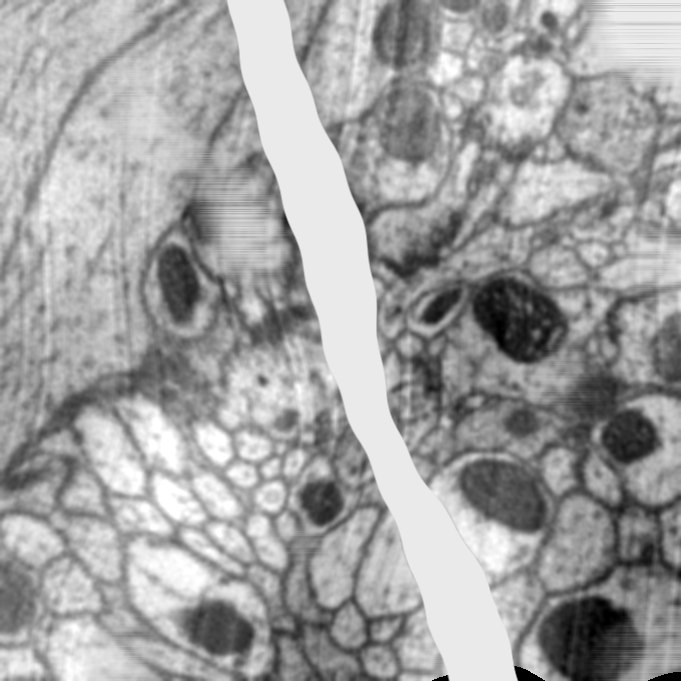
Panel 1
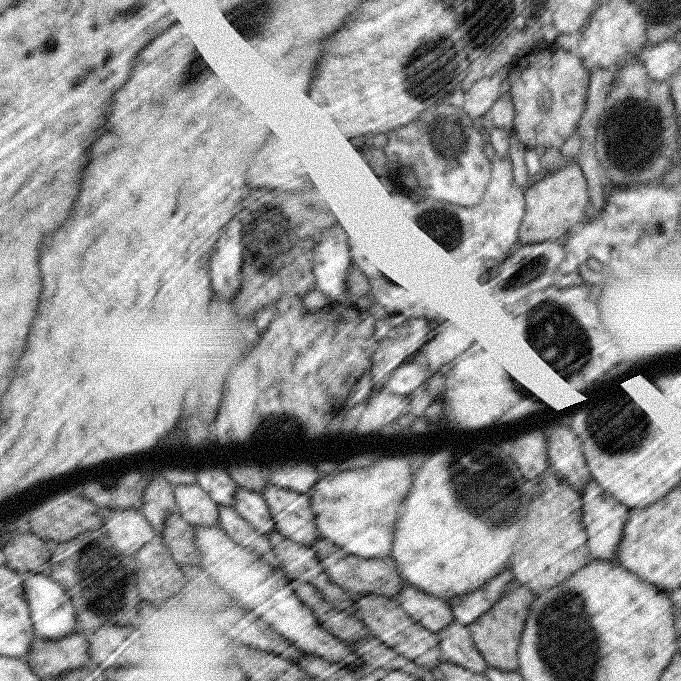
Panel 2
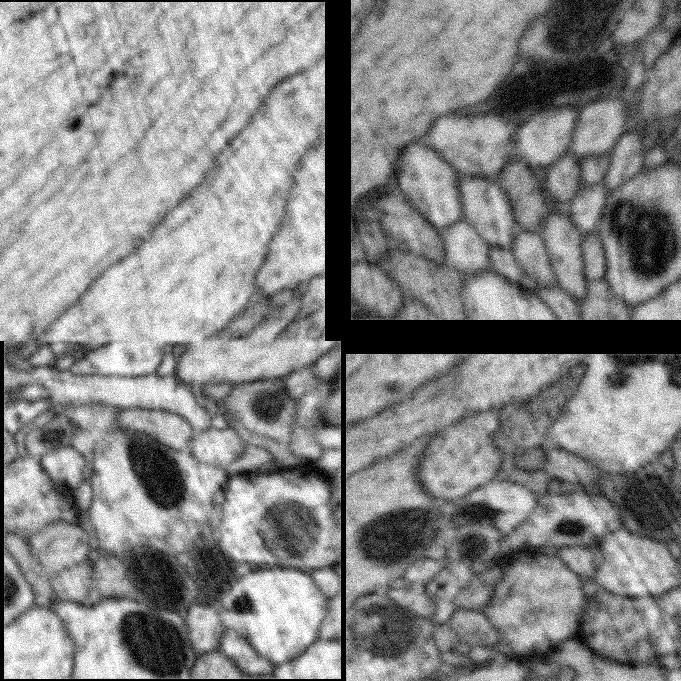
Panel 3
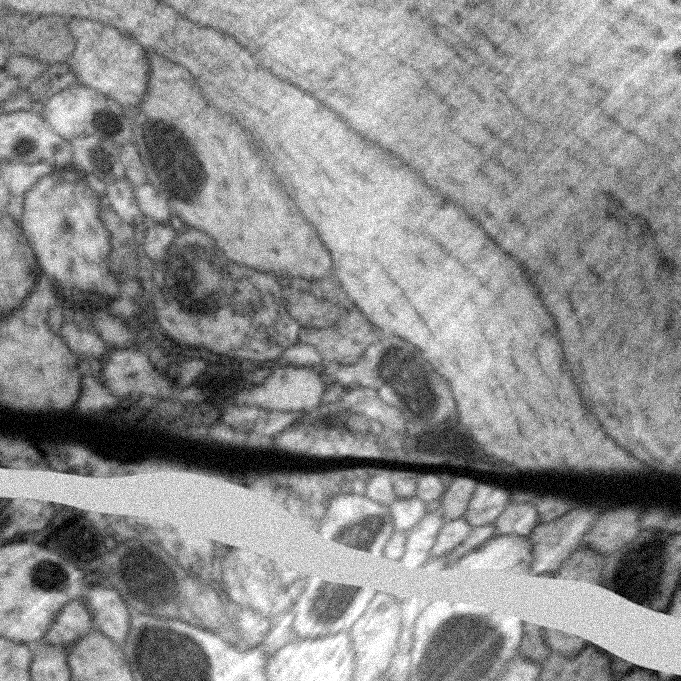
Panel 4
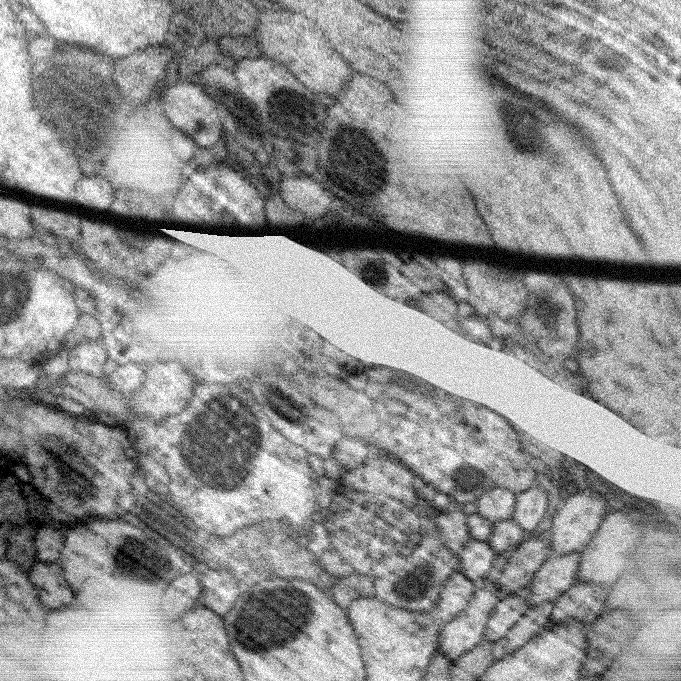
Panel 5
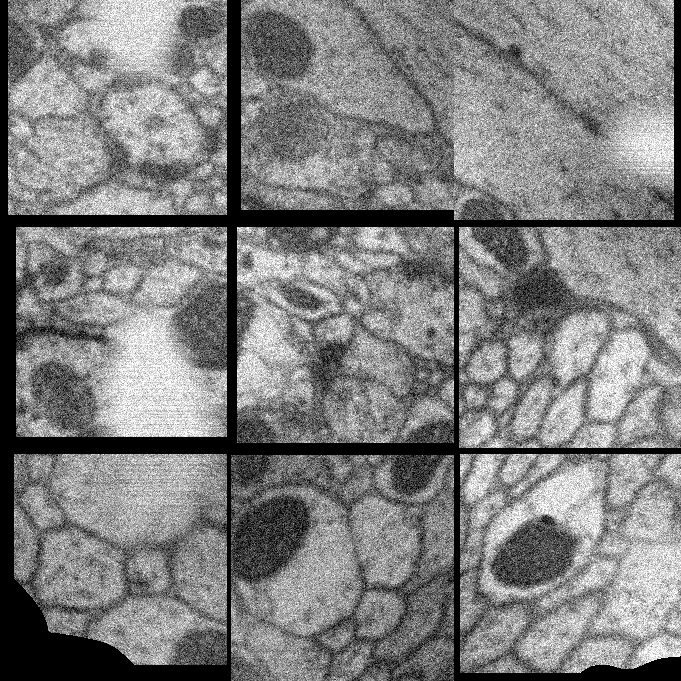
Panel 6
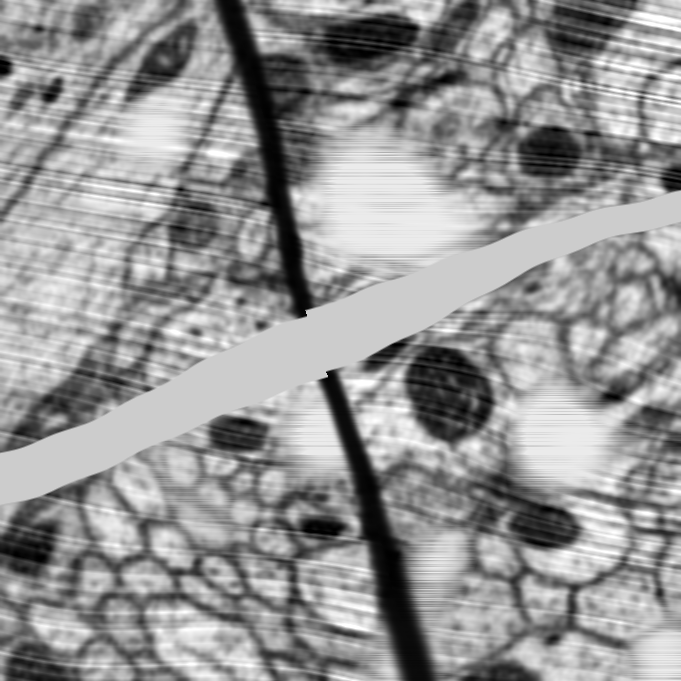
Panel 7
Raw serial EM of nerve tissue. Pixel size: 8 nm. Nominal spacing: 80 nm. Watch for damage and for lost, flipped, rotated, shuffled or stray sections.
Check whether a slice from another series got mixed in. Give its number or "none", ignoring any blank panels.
none

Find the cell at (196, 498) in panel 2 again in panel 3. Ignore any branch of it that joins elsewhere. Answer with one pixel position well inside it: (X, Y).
(466, 250)

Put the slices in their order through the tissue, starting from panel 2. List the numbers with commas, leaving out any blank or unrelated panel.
2, 7, 5, 1, 6, 4, 3

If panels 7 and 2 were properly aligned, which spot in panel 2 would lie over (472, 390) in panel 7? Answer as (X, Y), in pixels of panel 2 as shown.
(577, 337)

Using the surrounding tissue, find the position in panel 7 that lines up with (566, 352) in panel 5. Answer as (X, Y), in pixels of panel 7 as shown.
(135, 303)

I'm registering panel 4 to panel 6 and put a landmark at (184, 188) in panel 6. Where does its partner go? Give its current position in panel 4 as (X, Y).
(99, 328)

